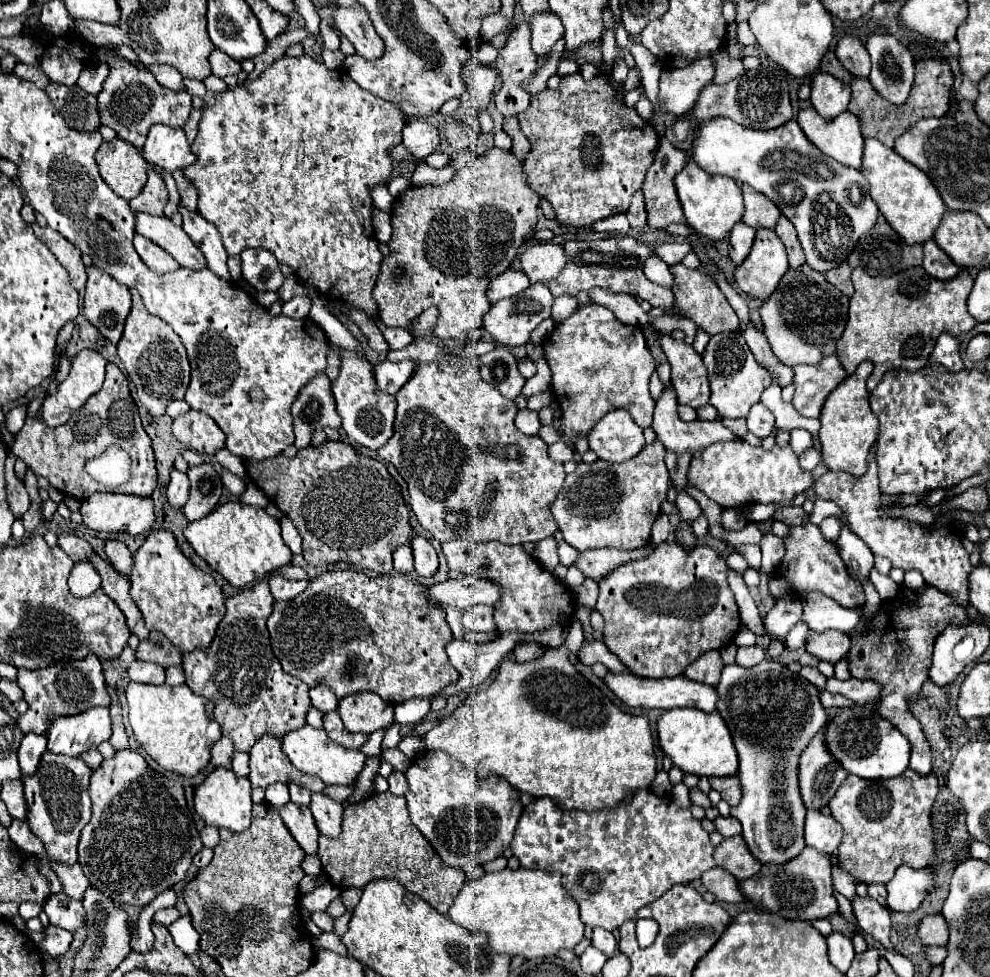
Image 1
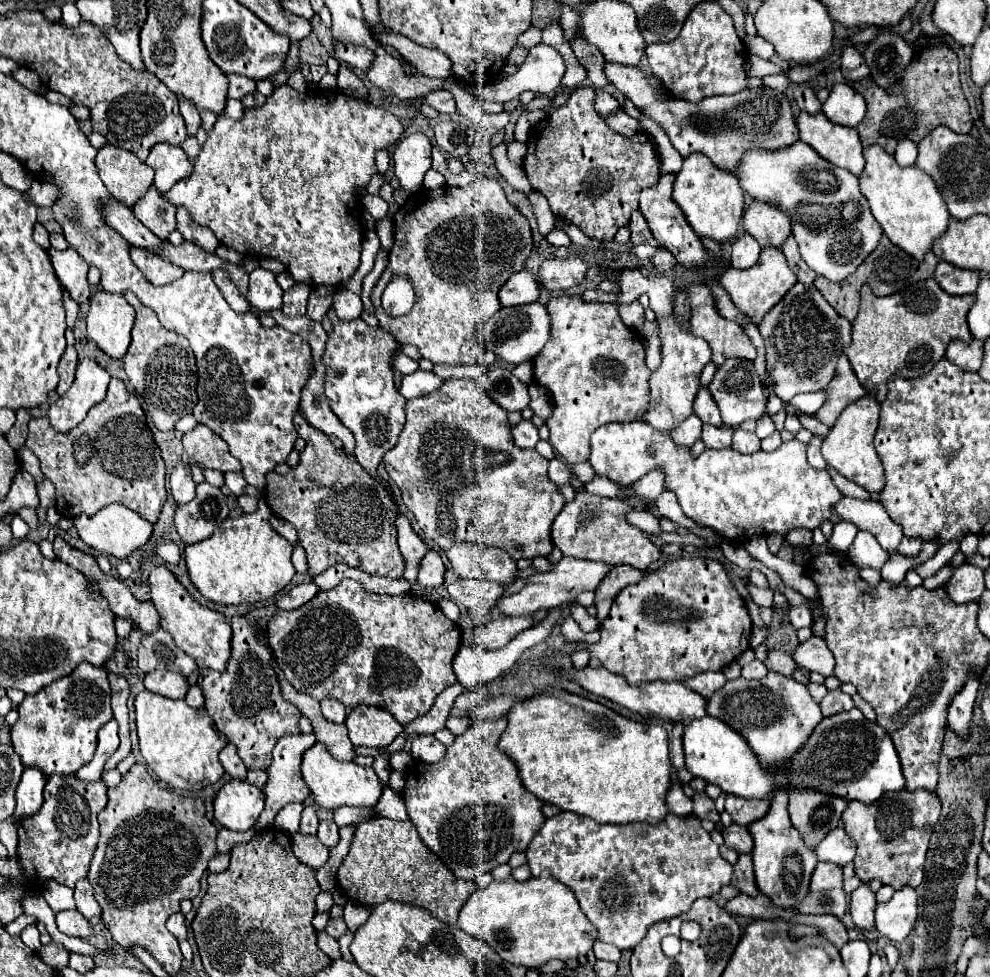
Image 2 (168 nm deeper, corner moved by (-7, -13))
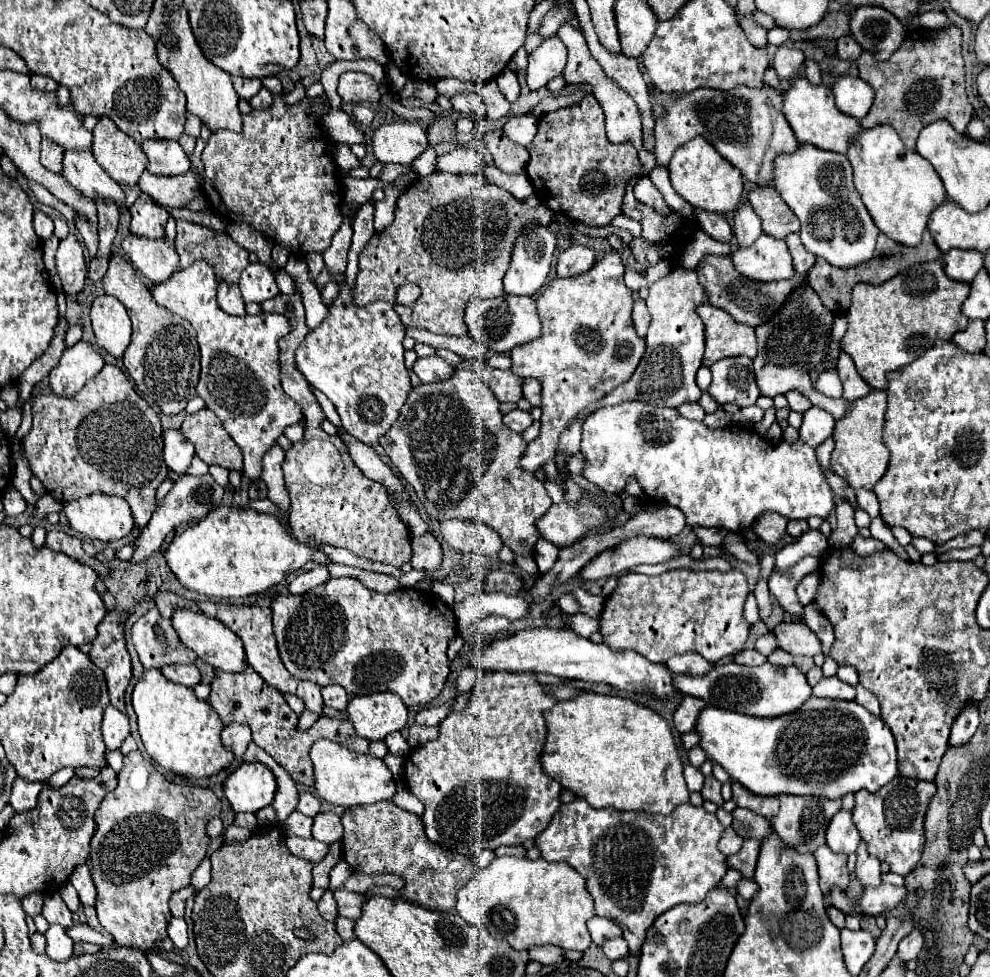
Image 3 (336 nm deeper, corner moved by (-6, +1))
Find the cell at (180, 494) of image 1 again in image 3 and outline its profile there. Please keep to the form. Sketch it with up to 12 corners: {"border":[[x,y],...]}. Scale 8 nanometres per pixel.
{"border":[[177,430],[163,432],[165,462],[183,476],[195,456]]}

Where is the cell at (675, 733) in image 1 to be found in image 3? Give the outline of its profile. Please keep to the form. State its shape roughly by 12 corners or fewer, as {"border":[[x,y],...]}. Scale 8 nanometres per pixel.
{"border":[[853,700],[783,718],[705,706],[707,760],[759,796],[841,798],[899,774]]}

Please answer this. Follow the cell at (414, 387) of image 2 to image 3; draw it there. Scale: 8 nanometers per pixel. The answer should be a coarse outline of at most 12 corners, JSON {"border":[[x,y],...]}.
{"border":[[439,356],[417,358],[421,382],[449,378],[453,368]]}

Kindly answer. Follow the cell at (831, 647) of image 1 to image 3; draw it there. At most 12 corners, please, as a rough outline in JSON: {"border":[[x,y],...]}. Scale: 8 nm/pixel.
{"border":[[803,622],[773,628],[779,648],[795,656],[825,654],[817,634]]}

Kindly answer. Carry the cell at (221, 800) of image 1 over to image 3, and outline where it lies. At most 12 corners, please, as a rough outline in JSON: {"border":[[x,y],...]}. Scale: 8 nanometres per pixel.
{"border":[[243,762],[223,792],[235,812],[273,802],[275,776],[259,762]]}

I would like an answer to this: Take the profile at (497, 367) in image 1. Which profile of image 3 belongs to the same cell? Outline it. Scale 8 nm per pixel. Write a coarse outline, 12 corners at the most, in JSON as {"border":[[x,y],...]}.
{"border":[[483,368],[483,382],[499,402],[517,402],[523,378],[511,370]]}

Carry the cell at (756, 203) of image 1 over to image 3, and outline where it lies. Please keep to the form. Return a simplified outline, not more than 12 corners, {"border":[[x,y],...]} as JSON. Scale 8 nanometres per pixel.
{"border":[[755,186],[749,204],[763,232],[785,238],[799,218],[771,186]]}

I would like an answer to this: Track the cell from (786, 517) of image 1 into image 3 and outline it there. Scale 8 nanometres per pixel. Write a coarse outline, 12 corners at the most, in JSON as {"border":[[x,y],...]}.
{"border":[[789,520],[787,534],[799,538],[809,530],[807,520]]}

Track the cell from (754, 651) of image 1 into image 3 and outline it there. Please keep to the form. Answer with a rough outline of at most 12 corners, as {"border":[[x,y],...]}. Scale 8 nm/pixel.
{"border":[[743,648],[735,662],[743,666],[761,666],[767,662],[755,648]]}

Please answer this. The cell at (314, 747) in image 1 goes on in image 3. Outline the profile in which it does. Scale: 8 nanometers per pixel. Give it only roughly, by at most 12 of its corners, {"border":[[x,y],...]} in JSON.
{"border":[[333,740],[311,746],[315,792],[337,806],[395,794],[381,758]]}

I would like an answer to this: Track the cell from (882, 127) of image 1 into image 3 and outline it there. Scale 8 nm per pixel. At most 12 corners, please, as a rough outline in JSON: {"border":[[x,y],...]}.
{"border":[[913,30],[885,62],[861,128],[889,124],[909,150],[949,120],[965,132],[961,30]]}

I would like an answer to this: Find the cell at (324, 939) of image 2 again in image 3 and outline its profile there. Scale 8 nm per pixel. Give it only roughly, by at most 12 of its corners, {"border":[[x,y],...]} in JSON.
{"border":[[337,918],[339,936],[349,942],[355,938],[353,920]]}

